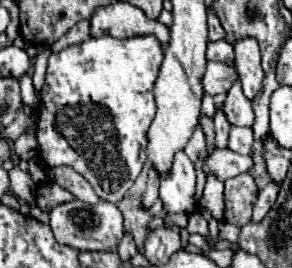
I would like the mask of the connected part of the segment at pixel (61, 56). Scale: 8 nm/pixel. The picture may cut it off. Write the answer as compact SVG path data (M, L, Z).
M110 35L88 39L80 45L62 49L48 57L44 87L40 91L38 109L38 149L40 159L48 167L70 165L86 177L100 199L118 203L136 181L146 161L146 131L154 119L154 81L158 77L164 53L154 35L138 35L130 39L114 39Z

